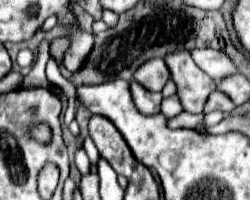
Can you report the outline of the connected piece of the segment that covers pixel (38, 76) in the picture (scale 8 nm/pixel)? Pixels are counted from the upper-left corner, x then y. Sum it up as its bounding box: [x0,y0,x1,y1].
[23,39,53,89]

